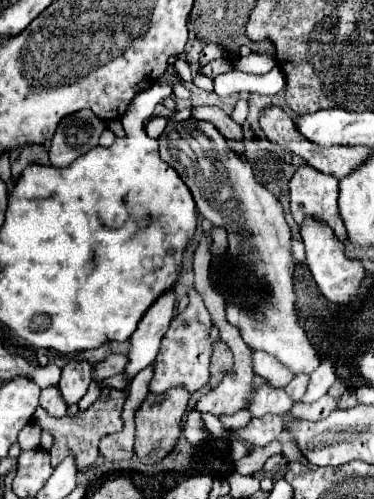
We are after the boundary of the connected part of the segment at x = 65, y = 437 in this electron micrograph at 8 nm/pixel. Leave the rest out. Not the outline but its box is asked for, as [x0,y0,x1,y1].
[34,388,126,472]

